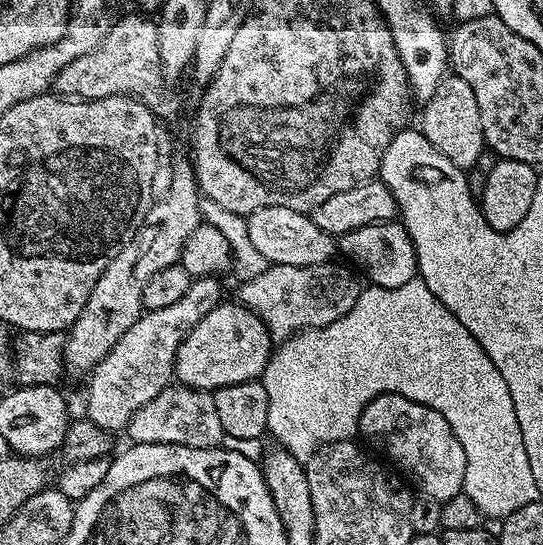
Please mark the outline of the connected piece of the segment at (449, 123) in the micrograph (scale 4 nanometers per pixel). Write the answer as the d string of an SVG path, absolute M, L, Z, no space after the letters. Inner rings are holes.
M446 74L439 81L435 93L430 99L424 100L421 111L419 130L425 134L425 139L431 141L435 149L449 163L454 163L459 169L468 169L479 161L479 157L486 150L482 122L479 119L479 104L475 101L474 90L457 74Z

